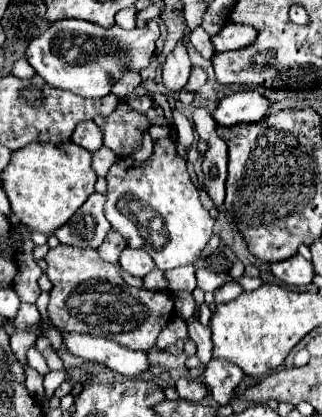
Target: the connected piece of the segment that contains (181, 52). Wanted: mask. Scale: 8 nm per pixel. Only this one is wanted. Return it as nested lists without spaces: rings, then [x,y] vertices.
[[[178,41],[174,51],[166,57],[162,67],[162,81],[168,91],[180,91],[184,89],[188,75],[190,75],[190,59],[188,59],[188,47],[186,41]]]

